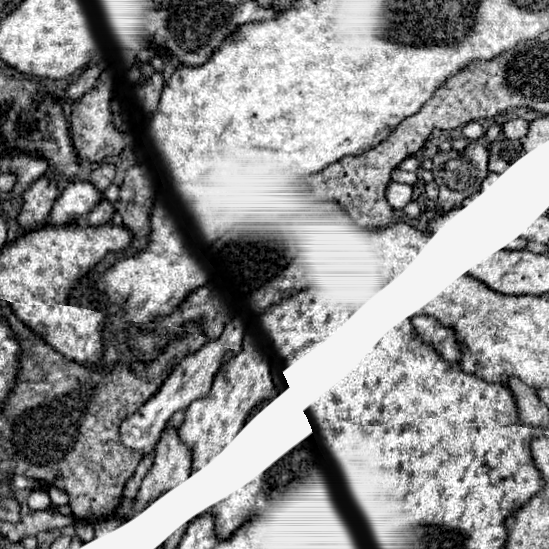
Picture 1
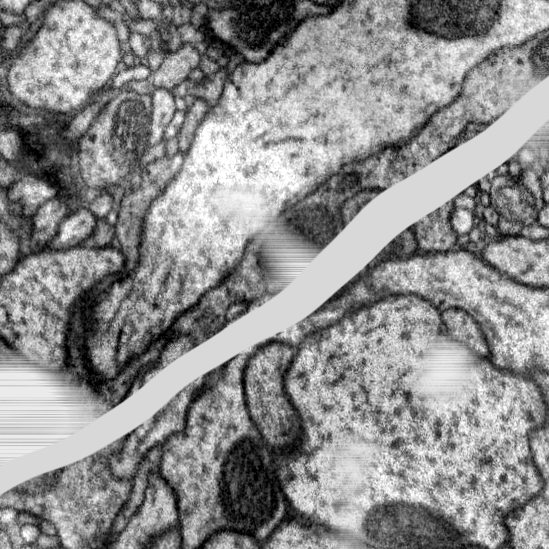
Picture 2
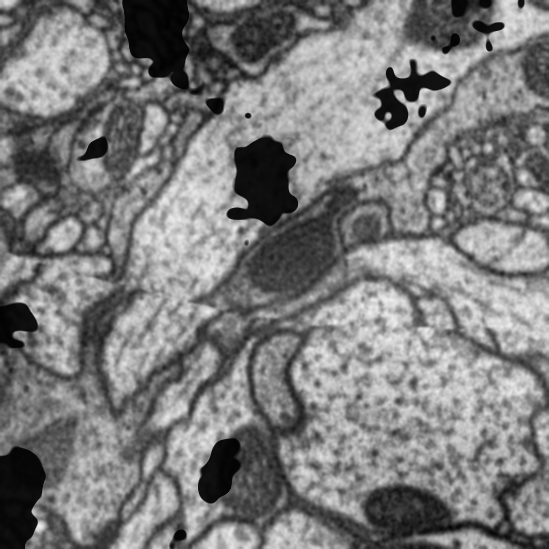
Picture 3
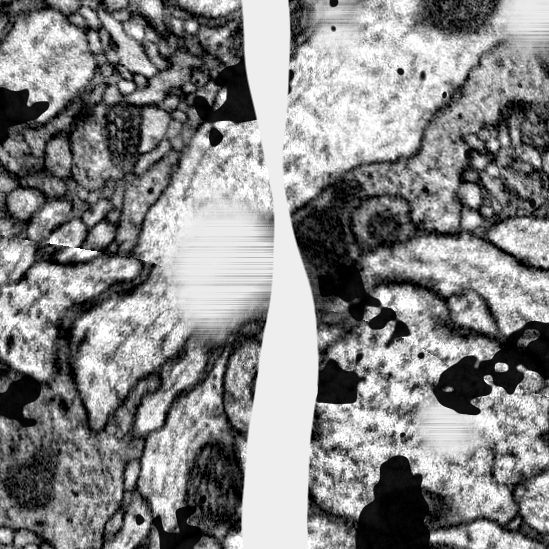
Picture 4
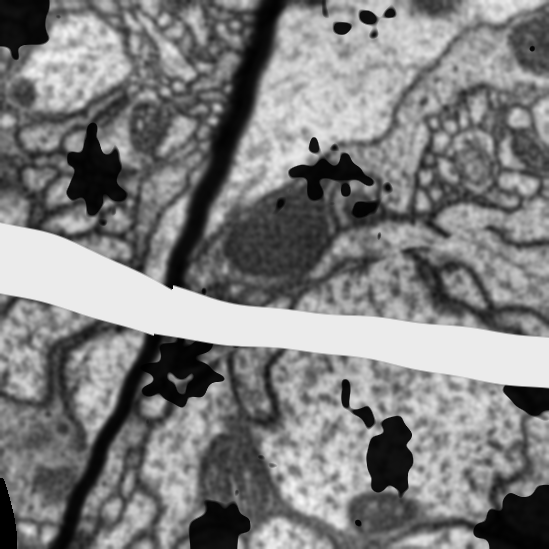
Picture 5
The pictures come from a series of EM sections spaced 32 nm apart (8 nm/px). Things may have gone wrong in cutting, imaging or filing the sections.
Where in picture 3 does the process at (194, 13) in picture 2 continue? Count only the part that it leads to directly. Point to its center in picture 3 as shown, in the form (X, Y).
(197, 24)

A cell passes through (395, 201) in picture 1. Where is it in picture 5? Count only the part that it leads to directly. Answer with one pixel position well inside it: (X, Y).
(425, 178)

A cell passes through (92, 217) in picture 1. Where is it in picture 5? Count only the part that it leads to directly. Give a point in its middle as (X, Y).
(117, 222)

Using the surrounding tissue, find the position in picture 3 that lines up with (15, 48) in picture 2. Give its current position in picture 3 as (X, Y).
(3, 52)

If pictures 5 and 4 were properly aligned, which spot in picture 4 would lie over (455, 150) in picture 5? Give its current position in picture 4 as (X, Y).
(501, 166)

